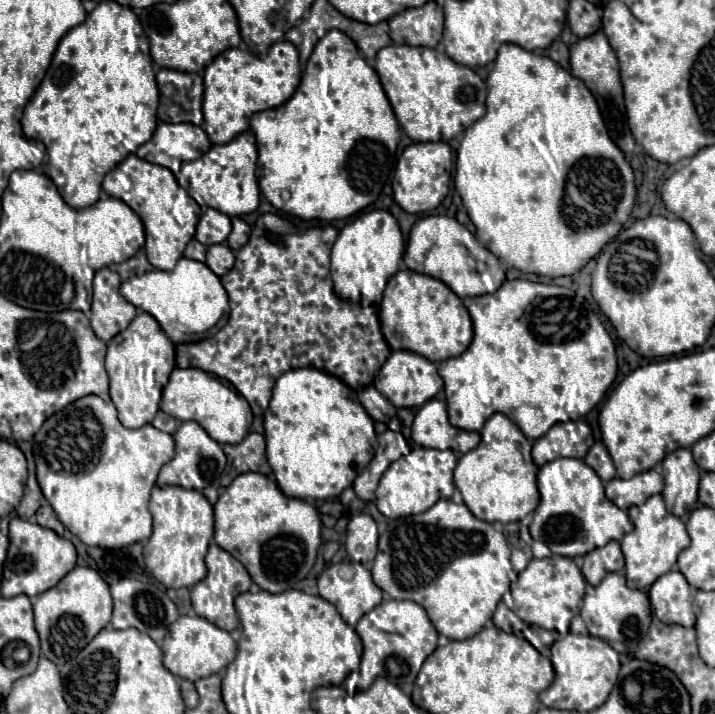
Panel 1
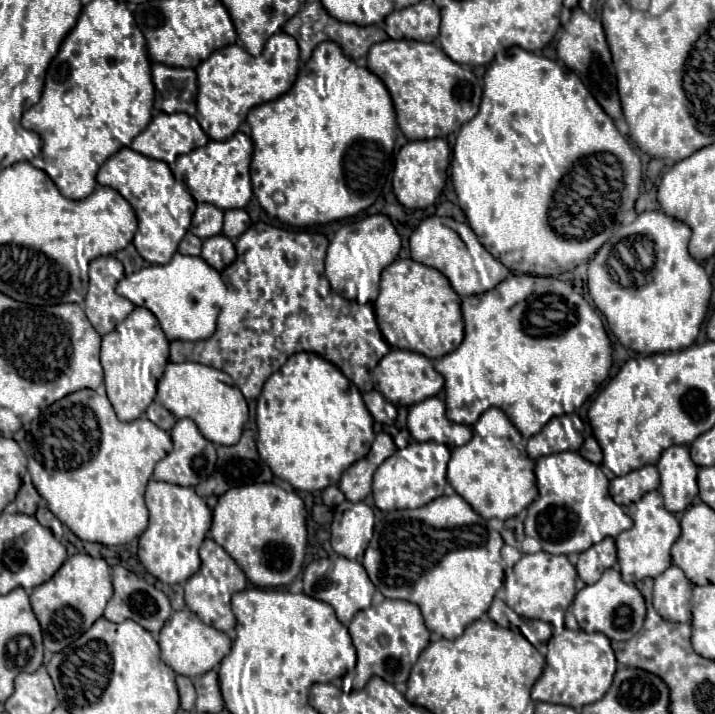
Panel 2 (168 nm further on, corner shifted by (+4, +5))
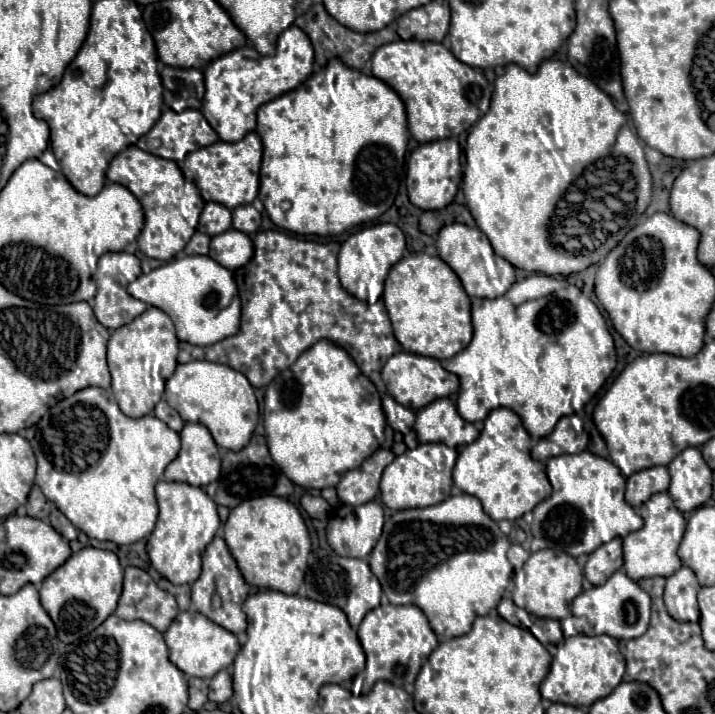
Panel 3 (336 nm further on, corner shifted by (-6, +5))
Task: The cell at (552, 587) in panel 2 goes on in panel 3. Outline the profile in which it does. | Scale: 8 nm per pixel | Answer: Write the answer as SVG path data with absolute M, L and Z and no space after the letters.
M549 548L537 550L531 552L529 560L523 566L523 582L515 582L513 602L533 616L563 620L571 616L571 600L579 596L581 582L583 570L573 556L567 556L565 552L551 552Z

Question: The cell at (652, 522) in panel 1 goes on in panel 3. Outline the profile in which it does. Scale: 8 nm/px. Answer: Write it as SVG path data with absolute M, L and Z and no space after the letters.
M659 492L659 494L651 496L645 504L641 504L637 508L637 512L645 524L641 530L631 532L627 538L623 538L623 558L625 558L623 568L625 568L627 576L631 576L633 580L653 578L653 576L667 578L683 566L677 556L677 548L679 548L679 542L685 532L685 518L675 508L675 504L667 492Z

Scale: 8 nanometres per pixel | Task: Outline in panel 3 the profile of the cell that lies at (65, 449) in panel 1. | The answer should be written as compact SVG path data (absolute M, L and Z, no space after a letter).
M85 388L85 390L79 390L75 392L73 396L69 396L67 400L61 400L59 404L55 404L37 424L37 444L33 444L33 450L35 450L35 456L37 456L37 476L35 476L35 484L41 488L41 492L71 520L71 524L75 528L79 528L81 532L85 532L89 538L97 538L97 540L111 540L115 544L133 544L137 540L143 540L147 538L153 528L155 528L155 522L157 522L157 500L155 500L155 484L161 480L163 476L163 470L165 466L175 460L175 456L179 454L179 448L181 448L181 442L179 442L179 434L173 432L165 422L161 422L157 416L153 414L147 414L143 418L129 418L125 416L115 398L103 390L103 388Z

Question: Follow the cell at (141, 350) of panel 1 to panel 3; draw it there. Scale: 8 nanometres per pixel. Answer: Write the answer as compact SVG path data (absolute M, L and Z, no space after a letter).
M147 308L131 324L125 324L111 332L107 344L107 364L111 370L111 390L123 414L129 418L141 418L153 412L155 404L163 398L165 380L175 372L177 366L175 326L171 318L159 308Z

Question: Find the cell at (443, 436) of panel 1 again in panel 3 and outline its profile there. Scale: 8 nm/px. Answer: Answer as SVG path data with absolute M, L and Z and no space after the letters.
M449 398L435 400L427 408L421 408L413 429L419 442L441 442L449 448L471 444L479 436L479 426L463 420Z

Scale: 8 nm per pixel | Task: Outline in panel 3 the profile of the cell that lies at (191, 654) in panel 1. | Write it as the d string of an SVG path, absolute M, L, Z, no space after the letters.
M195 610L179 612L175 616L169 630L165 632L165 642L169 648L169 660L187 676L199 676L199 678L211 678L219 670L229 668L239 652L239 642L235 634L227 632L225 628L217 626L215 622L207 620L203 614Z

